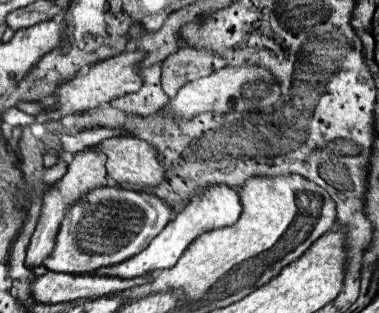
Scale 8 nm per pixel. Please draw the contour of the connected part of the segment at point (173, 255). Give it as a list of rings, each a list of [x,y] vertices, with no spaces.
[[[210,186],[208,190],[204,190],[200,196],[194,196],[192,202],[188,202],[184,206],[184,210],[168,222],[168,226],[160,232],[158,238],[154,238],[150,242],[150,246],[146,246],[142,252],[138,252],[136,256],[114,264],[114,266],[104,266],[98,268],[94,272],[88,272],[86,276],[118,276],[118,278],[134,278],[134,276],[142,276],[150,270],[162,270],[162,268],[172,268],[180,256],[184,254],[184,250],[192,244],[192,240],[196,240],[198,236],[214,230],[214,228],[224,228],[224,226],[232,226],[234,220],[240,218],[240,198],[236,194],[236,190],[228,188],[228,186]]]

